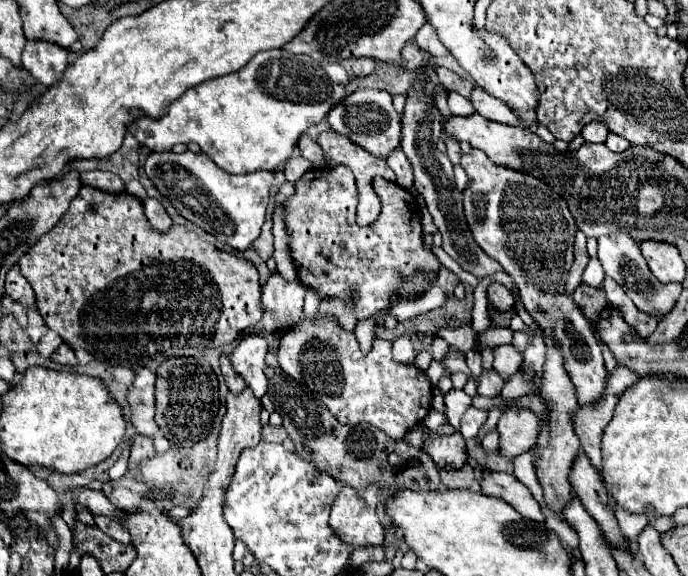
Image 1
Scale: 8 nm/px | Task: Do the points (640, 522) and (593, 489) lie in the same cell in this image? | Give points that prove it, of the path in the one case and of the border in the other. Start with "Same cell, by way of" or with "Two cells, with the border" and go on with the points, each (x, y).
Two cells, with the border (613, 504), (615, 517), (617, 518), (619, 527), (621, 528), (621, 531), (623, 532), (623, 535), (626, 538)

